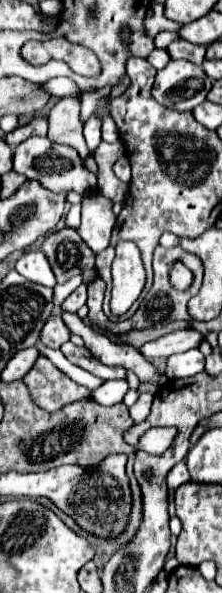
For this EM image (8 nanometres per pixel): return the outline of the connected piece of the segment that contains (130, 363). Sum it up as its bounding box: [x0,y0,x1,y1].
[63,314,167,386]

